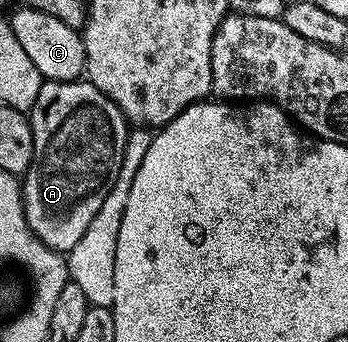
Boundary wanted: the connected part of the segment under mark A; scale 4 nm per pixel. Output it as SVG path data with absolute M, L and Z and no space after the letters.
M83 80L46 81L35 107L29 113L29 119L35 139L35 157L33 166L21 184L25 218L40 242L55 252L69 254L73 246L81 242L85 230L89 230L93 218L97 218L105 198L109 198L109 190L113 190L121 174L121 166L125 162L129 121L104 92L97 90L95 84Z

